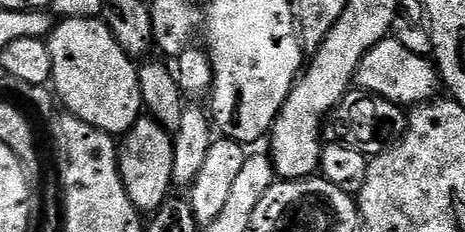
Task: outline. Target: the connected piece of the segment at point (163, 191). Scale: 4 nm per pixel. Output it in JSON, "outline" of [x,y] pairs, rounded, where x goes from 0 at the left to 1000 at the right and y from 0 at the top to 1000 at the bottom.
{"outline":[[[318,500],[299,504],[295,530],[265,582],[256,616],[254,728],[277,862],[301,914],[329,914],[361,853],[361,819],[370,802],[372,659],[374,608],[368,573]]]}

